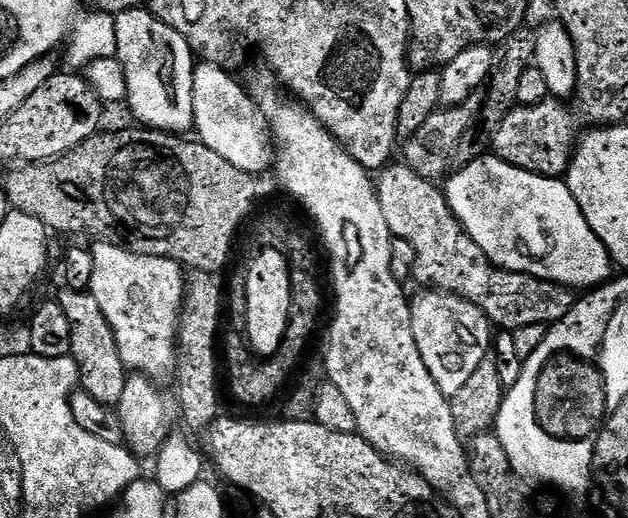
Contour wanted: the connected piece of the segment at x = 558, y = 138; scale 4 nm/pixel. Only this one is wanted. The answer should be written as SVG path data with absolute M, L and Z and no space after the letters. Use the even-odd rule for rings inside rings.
M549 98L542 102L526 103L511 108L502 118L501 124L497 127L491 138L490 152L502 162L506 162L515 168L521 168L527 172L533 172L539 176L551 176L560 178L565 175L568 162L572 158L574 145L578 139L576 132L576 120L572 117L572 112L567 108L567 103L561 102L556 98Z

